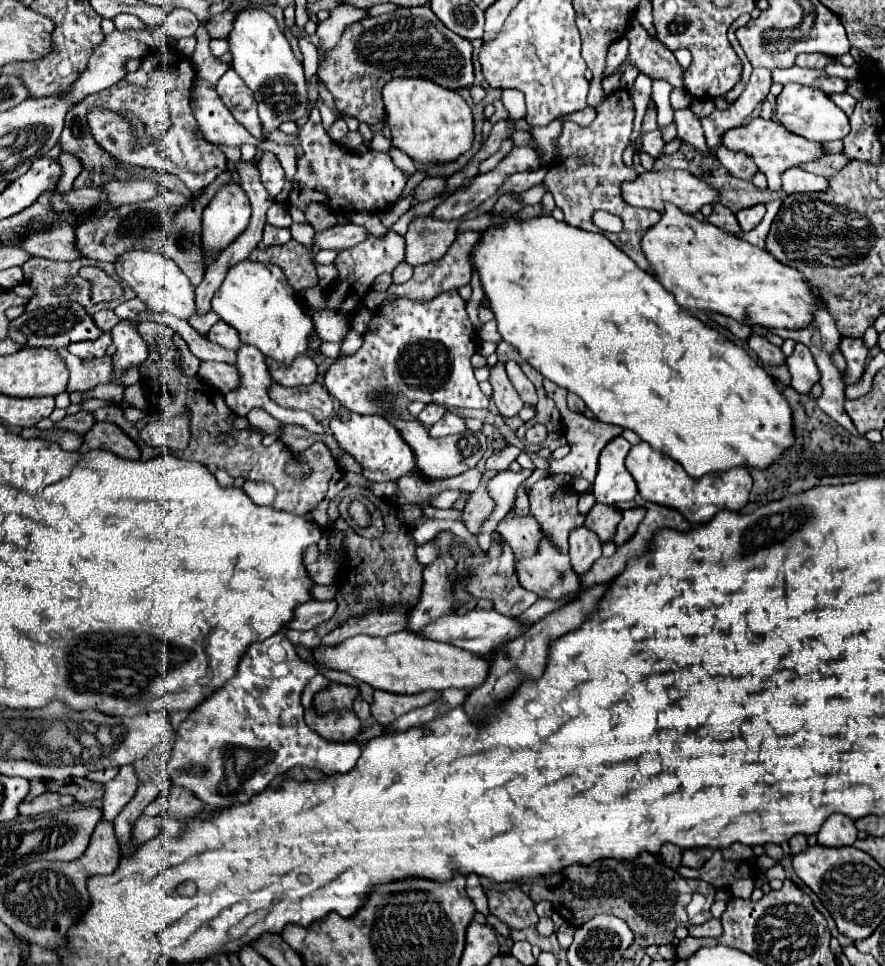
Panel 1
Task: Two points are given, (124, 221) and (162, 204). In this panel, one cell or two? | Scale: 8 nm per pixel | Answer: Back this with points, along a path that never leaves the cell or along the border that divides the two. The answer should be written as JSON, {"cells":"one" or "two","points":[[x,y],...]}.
{"cells":"one","points":[[143,215]]}

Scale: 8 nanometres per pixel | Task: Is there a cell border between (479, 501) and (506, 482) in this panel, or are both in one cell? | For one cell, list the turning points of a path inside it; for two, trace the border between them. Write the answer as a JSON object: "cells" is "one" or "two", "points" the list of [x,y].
{"cells":"two","points":[[495,501],[492,498],[492,495],[488,492],[488,482],[490,480],[493,480],[498,474],[500,474],[500,472]]}

